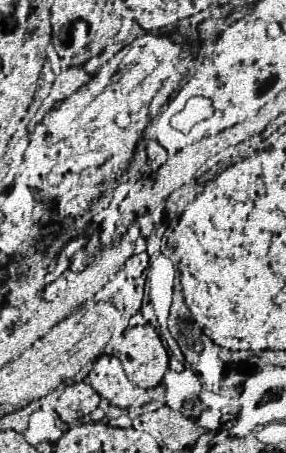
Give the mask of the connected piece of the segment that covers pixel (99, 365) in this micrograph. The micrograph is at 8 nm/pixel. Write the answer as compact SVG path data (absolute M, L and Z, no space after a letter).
M102 354L94 360L90 372L90 384L112 406L120 408L136 406L136 386L130 380L130 376L126 376L122 360L116 354Z

